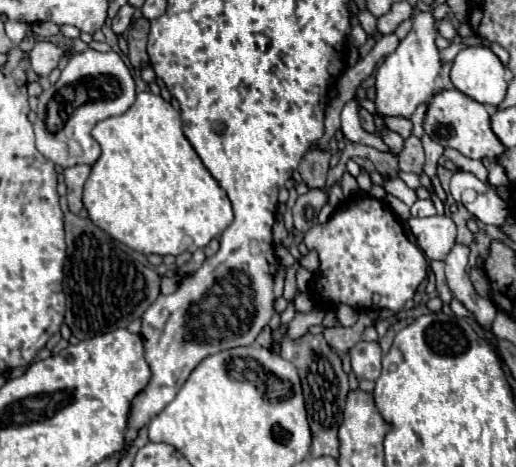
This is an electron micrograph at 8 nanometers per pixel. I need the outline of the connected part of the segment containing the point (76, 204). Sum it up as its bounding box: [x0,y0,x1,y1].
[64,165,90,213]

